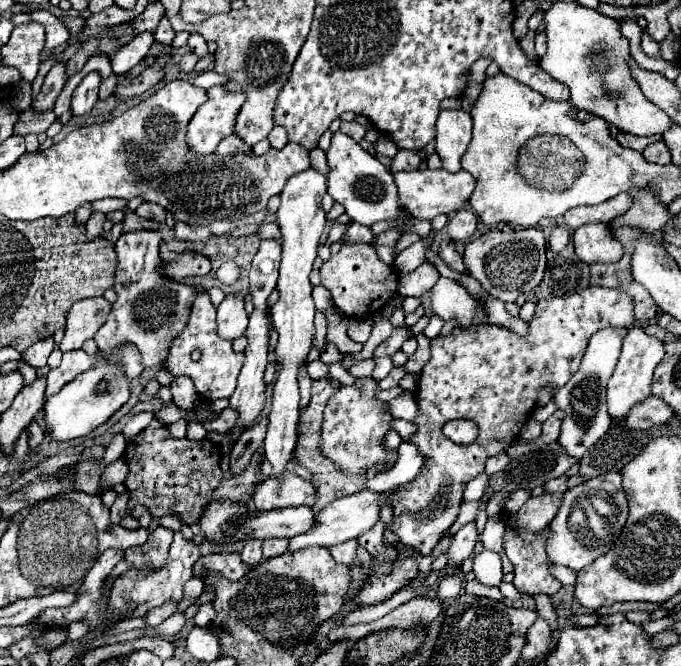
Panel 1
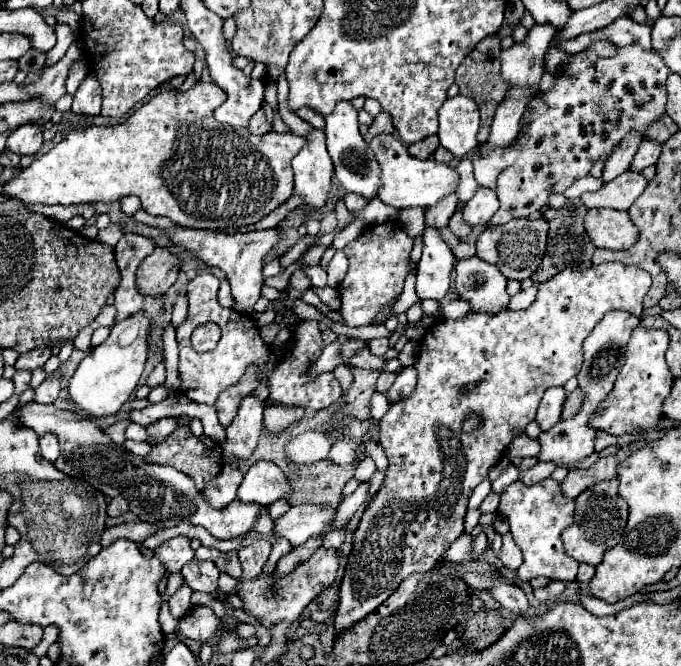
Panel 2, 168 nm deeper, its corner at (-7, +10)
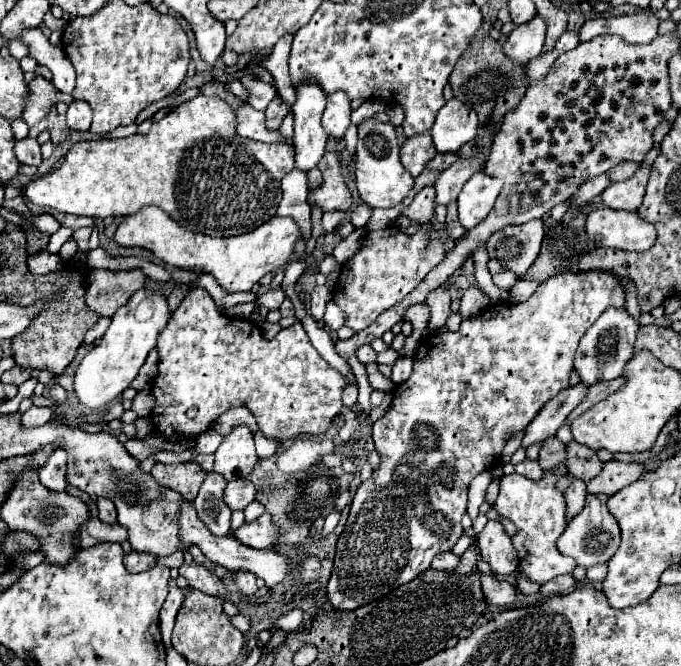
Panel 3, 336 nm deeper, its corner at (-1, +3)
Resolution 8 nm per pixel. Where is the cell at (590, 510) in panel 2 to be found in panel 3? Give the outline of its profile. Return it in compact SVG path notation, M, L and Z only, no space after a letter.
M590 495L582 513L578 513L578 517L574 517L568 523L566 531L558 539L558 551L562 555L574 557L576 563L582 567L610 561L610 557L616 553L620 545L620 527L616 519L610 515L610 511L606 509L606 501L608 501L606 495Z

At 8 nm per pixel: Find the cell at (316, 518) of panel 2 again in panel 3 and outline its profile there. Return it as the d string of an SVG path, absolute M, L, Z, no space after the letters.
M262 513L256 521L244 523L242 527L238 527L234 531L234 537L242 545L248 545L248 547L254 547L254 549L268 549L276 543L278 529L270 521L270 513Z

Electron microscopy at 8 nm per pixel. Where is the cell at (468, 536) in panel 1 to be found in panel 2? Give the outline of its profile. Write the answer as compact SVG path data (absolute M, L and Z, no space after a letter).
M490 492L486 498L484 498L484 502L480 504L480 514L488 514L488 512L496 512L498 510L498 502L500 502L500 496L498 494L494 494L494 492Z

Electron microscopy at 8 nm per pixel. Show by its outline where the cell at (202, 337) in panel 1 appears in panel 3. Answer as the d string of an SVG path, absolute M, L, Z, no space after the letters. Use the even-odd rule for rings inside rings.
M204 289L190 291L180 307L172 313L168 325L158 337L158 375L152 385L156 399L152 409L152 423L156 433L172 437L196 437L210 429L210 425L232 407L248 407L256 417L256 423L264 437L284 443L300 435L322 435L330 429L336 415L342 411L342 391L348 379L330 367L318 351L312 347L300 321L282 329L274 339L264 339L260 327L248 319L230 319L220 313L212 297ZM188 409L196 409L194 417L188 417Z

